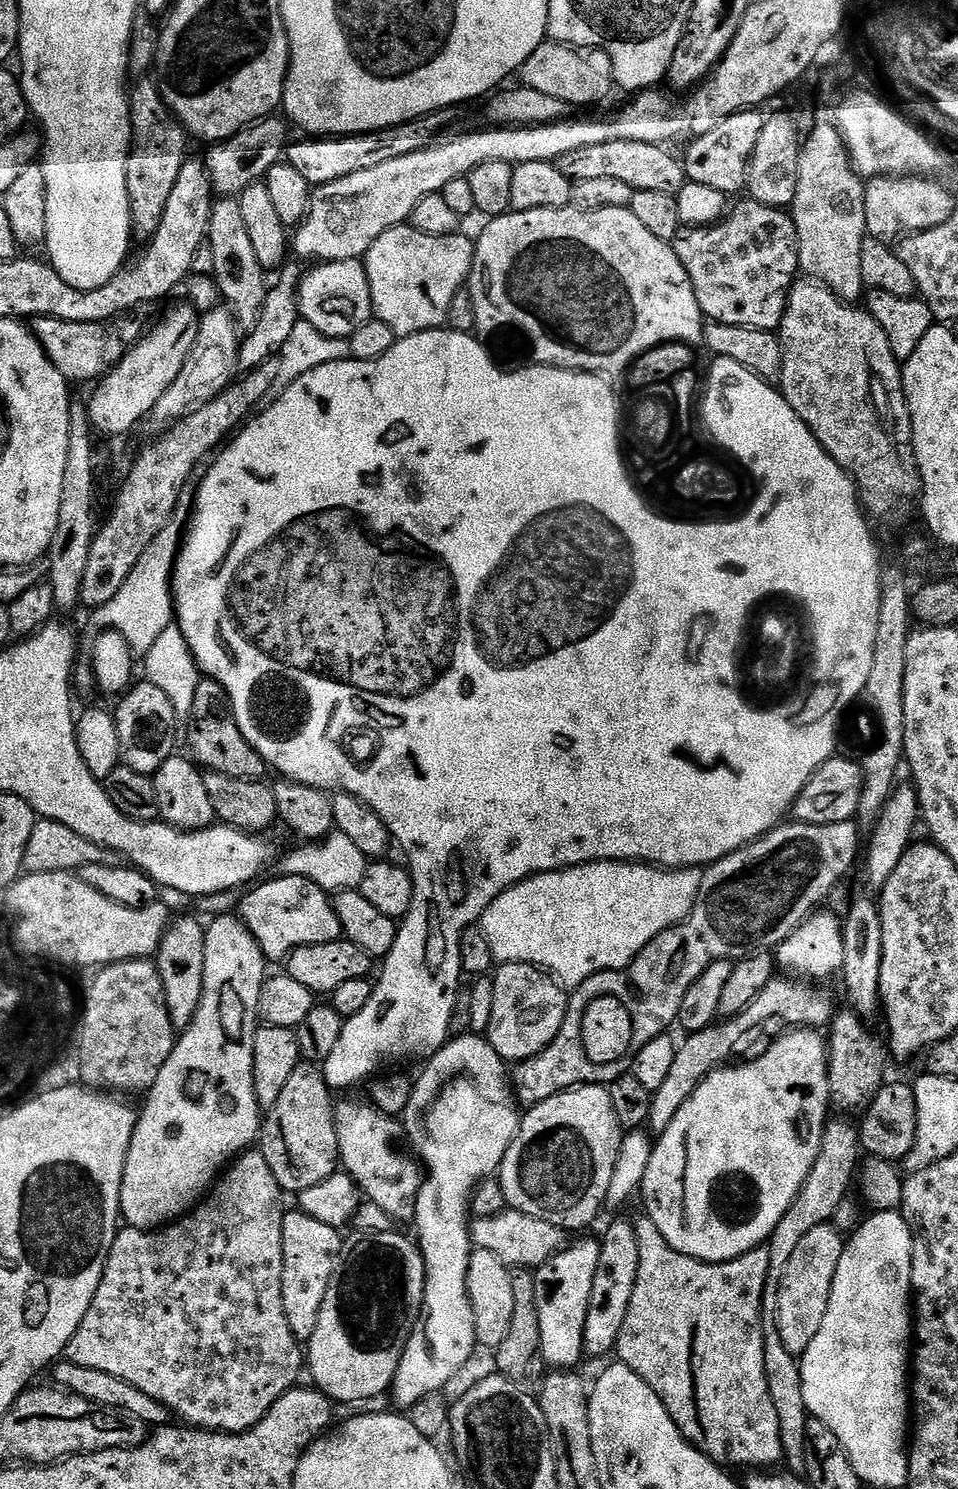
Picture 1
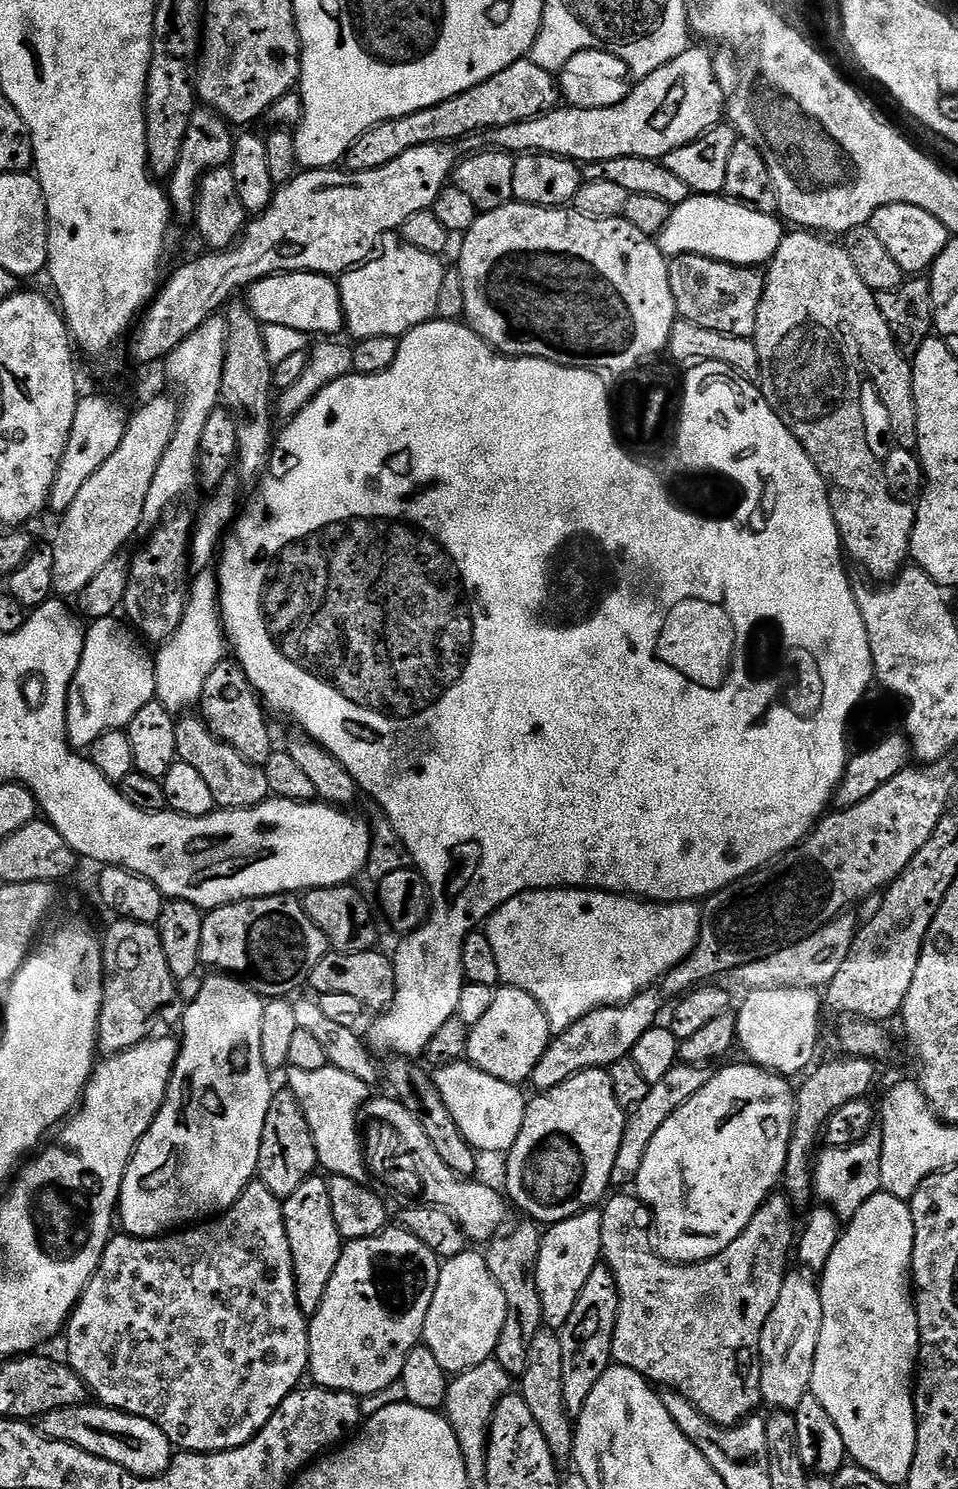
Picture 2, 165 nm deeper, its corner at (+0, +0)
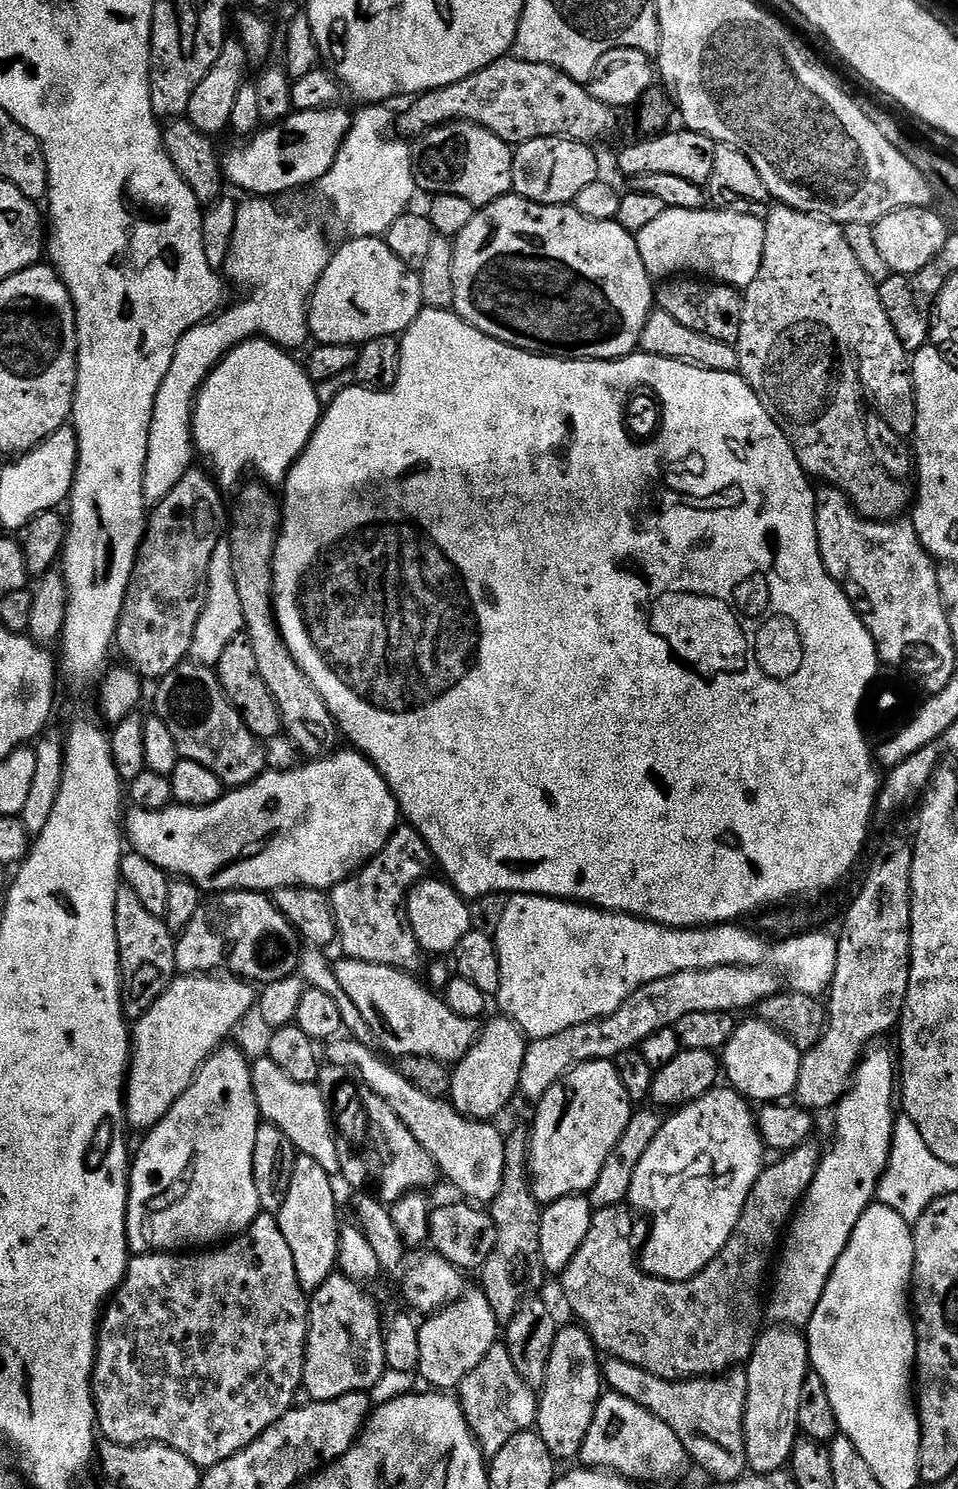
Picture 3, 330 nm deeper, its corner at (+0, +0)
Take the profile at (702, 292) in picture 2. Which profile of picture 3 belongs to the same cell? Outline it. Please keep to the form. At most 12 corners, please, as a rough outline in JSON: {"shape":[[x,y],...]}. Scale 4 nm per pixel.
{"shape":[[668,278],[654,304],[670,318],[734,342],[743,295],[730,284]]}

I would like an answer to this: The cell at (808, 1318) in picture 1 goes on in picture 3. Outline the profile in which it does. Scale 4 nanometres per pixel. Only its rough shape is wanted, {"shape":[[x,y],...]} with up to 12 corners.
{"shape":[[797,1329],[759,1333],[746,1365],[753,1473],[779,1472],[801,1435],[810,1371]]}

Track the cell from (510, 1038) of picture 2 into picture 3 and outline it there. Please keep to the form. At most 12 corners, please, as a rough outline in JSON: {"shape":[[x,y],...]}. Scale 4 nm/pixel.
{"shape":[[512,1020],[483,1025],[452,1068],[450,1103],[491,1121],[517,1099],[530,1043]]}

